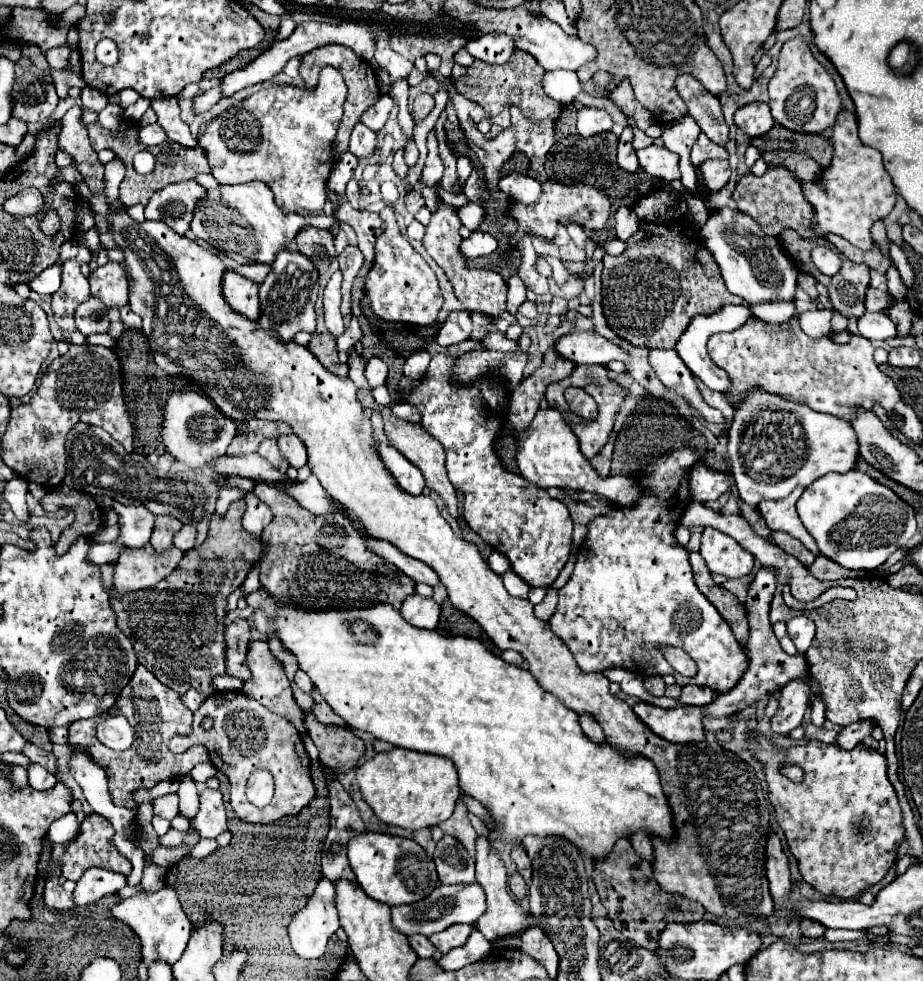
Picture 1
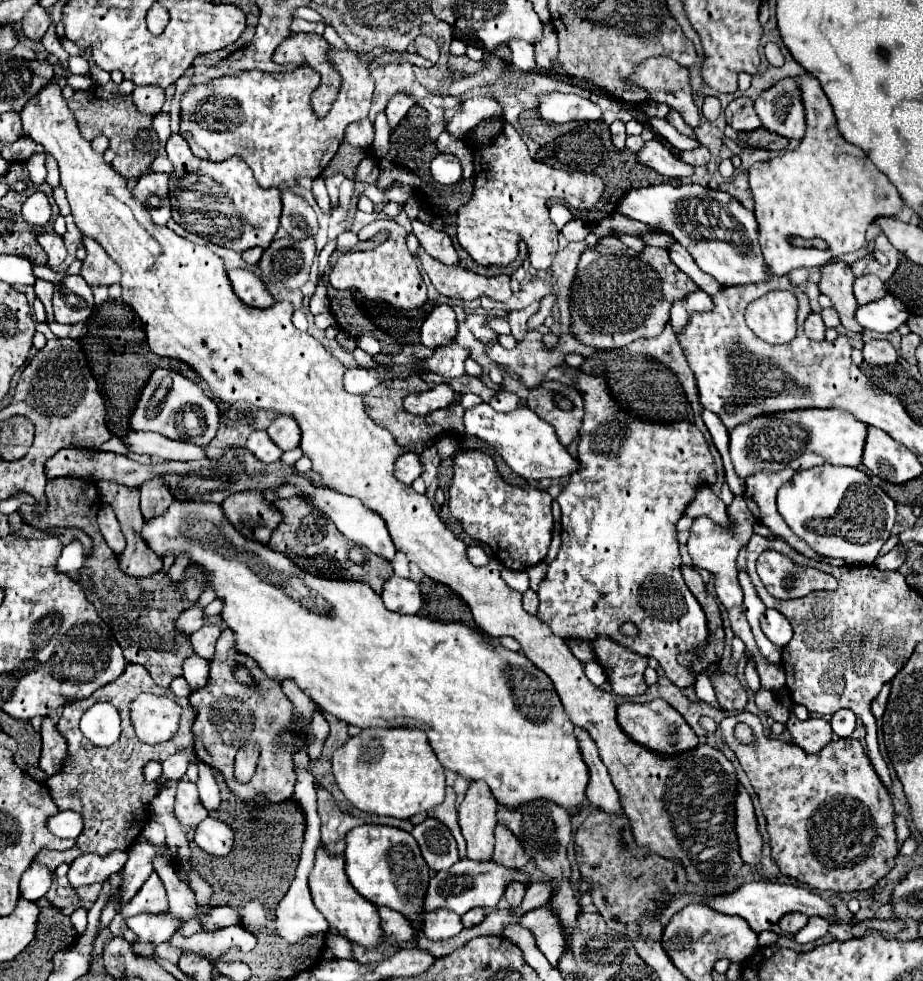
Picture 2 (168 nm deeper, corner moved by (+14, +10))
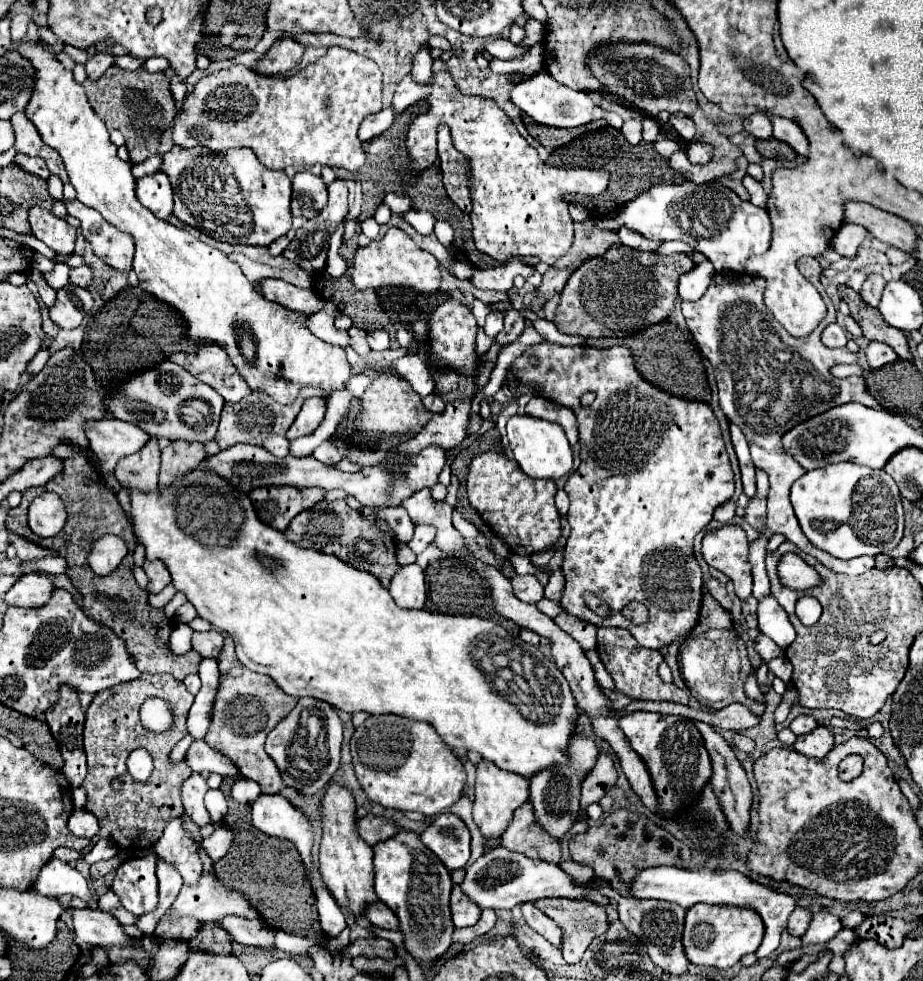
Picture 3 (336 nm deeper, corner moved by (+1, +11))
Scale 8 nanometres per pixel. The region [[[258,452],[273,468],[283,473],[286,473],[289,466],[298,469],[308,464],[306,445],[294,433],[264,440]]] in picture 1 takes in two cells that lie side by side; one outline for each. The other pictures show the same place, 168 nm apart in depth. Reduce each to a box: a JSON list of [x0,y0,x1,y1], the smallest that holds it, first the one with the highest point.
[[277,434,308,469],[258,439,289,473]]

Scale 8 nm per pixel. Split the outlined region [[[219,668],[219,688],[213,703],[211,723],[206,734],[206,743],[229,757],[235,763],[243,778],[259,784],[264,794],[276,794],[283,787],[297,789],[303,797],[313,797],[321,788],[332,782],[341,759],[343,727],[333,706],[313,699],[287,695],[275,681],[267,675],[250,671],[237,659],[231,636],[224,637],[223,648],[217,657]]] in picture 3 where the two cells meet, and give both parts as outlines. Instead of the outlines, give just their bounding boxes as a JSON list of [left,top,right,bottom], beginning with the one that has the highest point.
[[206,636,298,794],[265,698,343,797]]

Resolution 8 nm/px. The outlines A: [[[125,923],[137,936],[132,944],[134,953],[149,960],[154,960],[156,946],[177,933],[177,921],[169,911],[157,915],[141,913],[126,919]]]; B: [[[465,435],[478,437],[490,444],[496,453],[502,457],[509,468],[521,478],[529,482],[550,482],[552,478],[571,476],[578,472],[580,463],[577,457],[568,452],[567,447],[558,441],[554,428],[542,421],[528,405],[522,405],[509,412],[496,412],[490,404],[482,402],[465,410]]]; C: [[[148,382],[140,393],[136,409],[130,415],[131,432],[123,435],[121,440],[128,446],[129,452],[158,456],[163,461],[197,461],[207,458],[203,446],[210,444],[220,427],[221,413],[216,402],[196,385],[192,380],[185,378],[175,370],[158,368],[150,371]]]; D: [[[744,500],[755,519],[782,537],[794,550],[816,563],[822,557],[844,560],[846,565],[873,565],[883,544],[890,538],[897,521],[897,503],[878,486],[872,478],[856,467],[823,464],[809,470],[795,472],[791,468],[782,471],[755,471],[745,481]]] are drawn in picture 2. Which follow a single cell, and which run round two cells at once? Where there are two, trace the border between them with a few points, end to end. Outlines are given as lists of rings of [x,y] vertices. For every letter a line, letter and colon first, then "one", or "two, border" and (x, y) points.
A: one
B: one
C: two, border (131, 431), (155, 431), (171, 439), (191, 441), (202, 446)
D: two, border (795, 472), (776, 492), (776, 508), (785, 523), (820, 557)

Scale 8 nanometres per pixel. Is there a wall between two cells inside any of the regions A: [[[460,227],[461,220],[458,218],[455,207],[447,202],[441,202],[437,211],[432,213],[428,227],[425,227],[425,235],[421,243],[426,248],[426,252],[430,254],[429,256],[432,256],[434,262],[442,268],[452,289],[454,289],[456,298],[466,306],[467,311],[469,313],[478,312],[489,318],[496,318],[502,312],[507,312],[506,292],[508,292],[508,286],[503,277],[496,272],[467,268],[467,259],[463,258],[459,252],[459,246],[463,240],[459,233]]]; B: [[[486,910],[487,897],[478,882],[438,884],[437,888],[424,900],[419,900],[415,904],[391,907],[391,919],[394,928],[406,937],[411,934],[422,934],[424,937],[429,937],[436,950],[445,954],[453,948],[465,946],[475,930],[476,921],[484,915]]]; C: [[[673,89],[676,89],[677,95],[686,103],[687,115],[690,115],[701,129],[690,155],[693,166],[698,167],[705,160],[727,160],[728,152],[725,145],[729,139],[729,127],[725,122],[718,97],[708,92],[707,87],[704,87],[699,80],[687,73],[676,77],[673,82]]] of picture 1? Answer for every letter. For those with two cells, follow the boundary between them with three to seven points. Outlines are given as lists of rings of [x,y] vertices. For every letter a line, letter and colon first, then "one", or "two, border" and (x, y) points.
A: one
B: two, border (474, 925), (464, 922), (454, 923), (439, 932), (433, 933), (429, 937)
C: two, border (701, 130), (713, 143), (724, 147)

